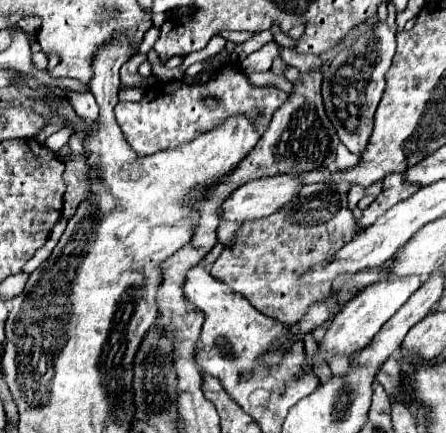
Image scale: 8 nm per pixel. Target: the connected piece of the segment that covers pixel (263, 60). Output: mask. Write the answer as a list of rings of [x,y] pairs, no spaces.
[[[276,41],[264,45],[262,49],[258,49],[256,53],[250,53],[244,59],[244,69],[246,73],[254,73],[254,71],[266,71],[266,67],[272,67],[272,59],[278,57],[278,49],[280,45]]]

